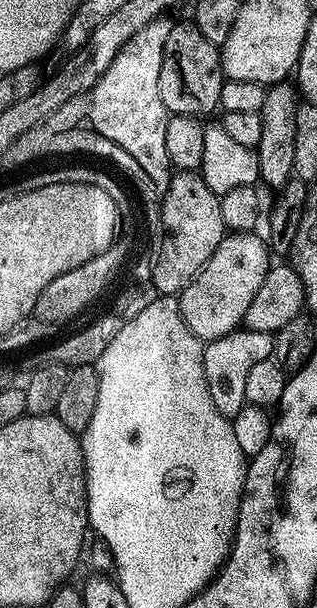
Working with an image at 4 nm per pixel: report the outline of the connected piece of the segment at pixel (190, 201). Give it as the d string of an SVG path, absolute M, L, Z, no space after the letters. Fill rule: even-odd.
M178 171L171 176L168 191L160 199L168 203L168 221L174 237L170 237L170 287L168 295L174 295L174 287L188 284L192 271L200 272L212 259L212 251L220 247L226 236L224 219L220 219L220 197L204 183L201 175L194 171Z

